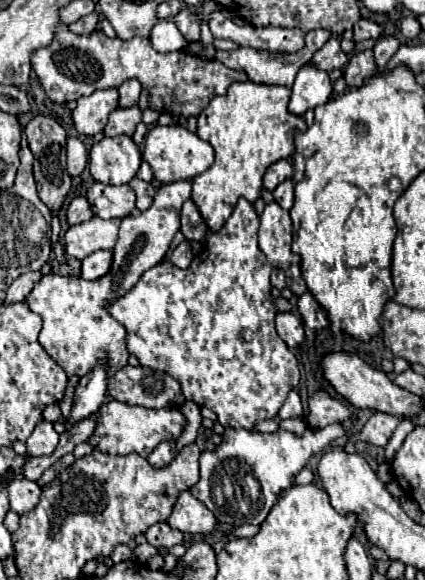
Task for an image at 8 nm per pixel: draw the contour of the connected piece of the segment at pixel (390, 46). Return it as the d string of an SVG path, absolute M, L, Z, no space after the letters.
M384 36L384 38L372 48L372 52L374 52L374 62L376 62L378 70L384 70L384 68L386 68L390 56L398 50L398 46L400 46L398 38L394 38L394 36Z

